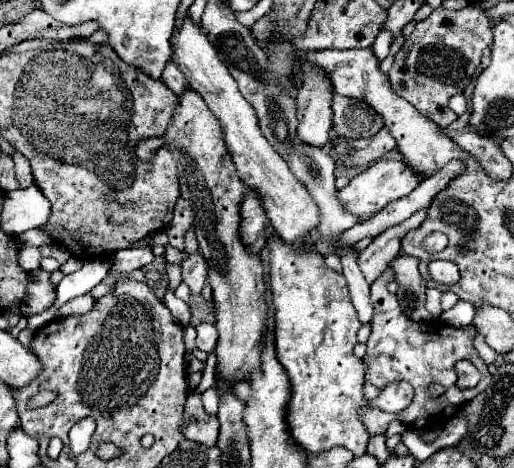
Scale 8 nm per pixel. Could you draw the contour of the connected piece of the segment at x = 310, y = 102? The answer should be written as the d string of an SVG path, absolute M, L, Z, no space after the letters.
M309 66L303 86L297 92L297 136L303 144L323 148L329 142L333 128L331 94L333 88L327 76L319 72L319 68Z

